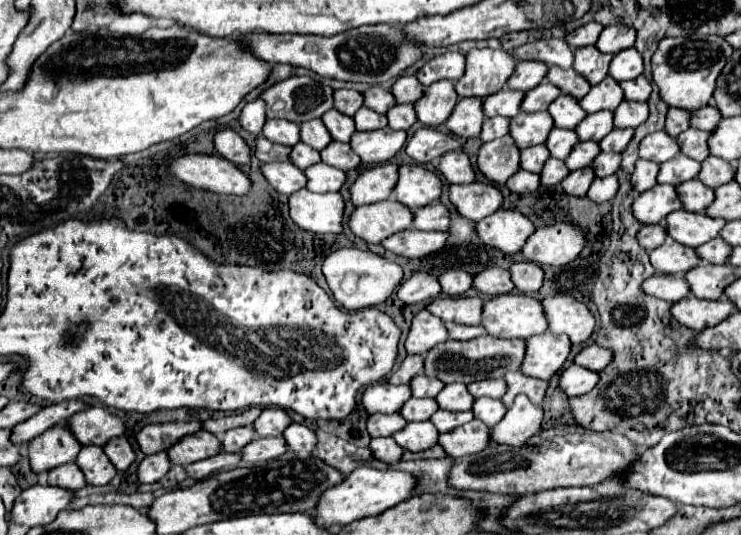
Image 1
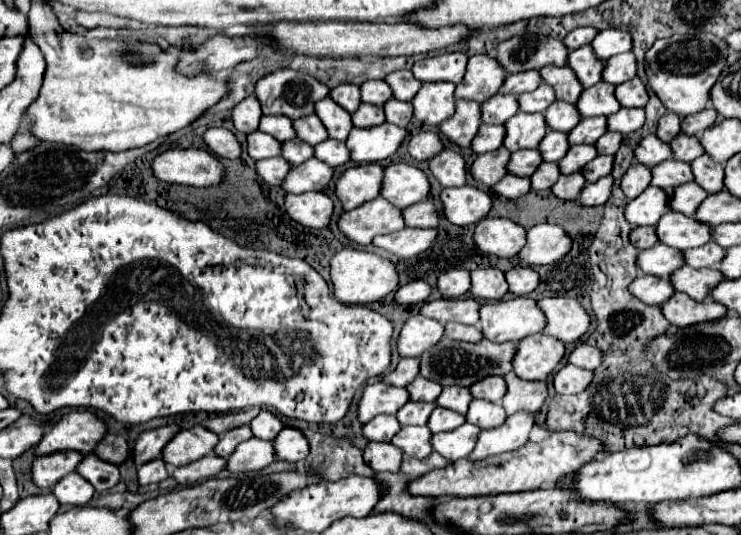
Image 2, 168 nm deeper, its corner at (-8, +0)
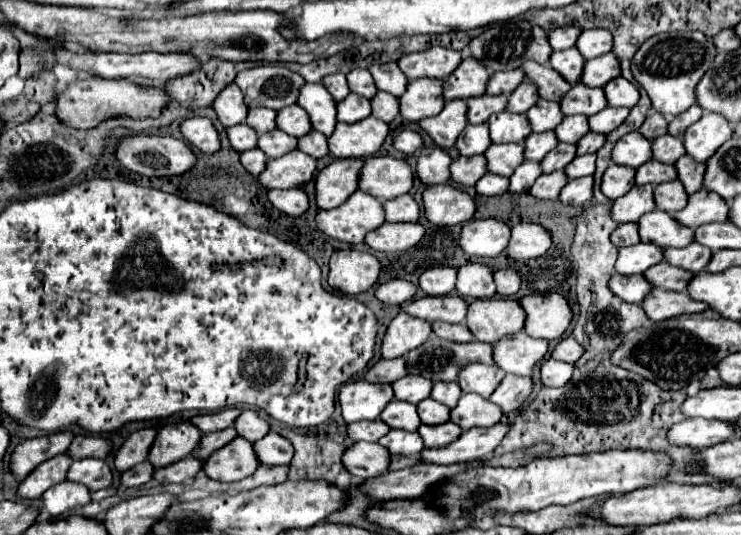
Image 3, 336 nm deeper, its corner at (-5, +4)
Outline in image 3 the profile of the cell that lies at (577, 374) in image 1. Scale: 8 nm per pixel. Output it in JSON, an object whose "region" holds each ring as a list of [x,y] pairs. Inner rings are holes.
{"region":[[[547,359],[541,367],[541,381],[545,387],[565,387],[565,383],[569,383],[571,377],[573,377],[571,363]]]}

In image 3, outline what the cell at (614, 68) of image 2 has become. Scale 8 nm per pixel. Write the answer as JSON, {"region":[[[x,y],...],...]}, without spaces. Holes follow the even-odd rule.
{"region":[[[605,53],[601,57],[589,59],[585,63],[585,71],[581,83],[587,87],[605,87],[611,79],[621,75],[621,63],[615,53]]]}

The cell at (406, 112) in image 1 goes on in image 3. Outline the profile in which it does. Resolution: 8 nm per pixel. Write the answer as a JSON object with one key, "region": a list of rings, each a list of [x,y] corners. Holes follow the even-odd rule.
{"region":[[[379,91],[371,99],[371,107],[373,107],[373,115],[385,123],[391,123],[399,115],[399,99],[383,91]]]}

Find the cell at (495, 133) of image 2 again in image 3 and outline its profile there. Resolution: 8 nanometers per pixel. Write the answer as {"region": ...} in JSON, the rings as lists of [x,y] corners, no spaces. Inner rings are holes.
{"region":[[[469,125],[465,127],[465,131],[461,133],[461,139],[457,139],[457,149],[461,155],[471,157],[471,155],[479,155],[485,153],[489,149],[489,125]]]}

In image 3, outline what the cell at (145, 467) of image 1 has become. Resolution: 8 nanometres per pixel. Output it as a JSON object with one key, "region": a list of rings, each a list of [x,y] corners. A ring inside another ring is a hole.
{"region":[[[145,461],[145,463],[121,473],[121,485],[125,485],[125,487],[145,485],[145,483],[149,483],[153,479],[153,471],[155,471],[153,465],[149,461]]]}

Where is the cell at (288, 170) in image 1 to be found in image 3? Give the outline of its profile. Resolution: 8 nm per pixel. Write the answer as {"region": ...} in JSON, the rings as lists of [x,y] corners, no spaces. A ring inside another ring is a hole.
{"region":[[[253,149],[253,151],[245,151],[241,153],[241,163],[243,167],[251,173],[251,175],[261,175],[265,165],[267,165],[267,155],[261,149]]]}

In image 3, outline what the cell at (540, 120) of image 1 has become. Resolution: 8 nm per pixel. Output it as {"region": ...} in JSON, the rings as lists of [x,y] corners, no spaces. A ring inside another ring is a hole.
{"region":[[[509,111],[491,115],[489,129],[491,129],[493,143],[523,143],[531,135],[527,117]]]}

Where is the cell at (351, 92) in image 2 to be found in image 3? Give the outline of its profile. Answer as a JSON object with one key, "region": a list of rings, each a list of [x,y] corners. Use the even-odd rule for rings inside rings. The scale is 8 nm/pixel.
{"region":[[[337,73],[337,75],[327,75],[325,79],[323,79],[323,85],[325,85],[325,89],[333,95],[333,99],[339,103],[339,101],[343,101],[351,91],[349,91],[349,85],[347,85],[347,79],[345,79],[345,75],[343,73]]]}

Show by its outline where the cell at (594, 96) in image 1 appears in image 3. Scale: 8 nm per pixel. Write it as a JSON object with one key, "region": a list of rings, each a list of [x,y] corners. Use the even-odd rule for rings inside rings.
{"region":[[[577,83],[571,87],[571,91],[561,99],[561,111],[565,115],[595,115],[597,111],[593,109],[605,109],[607,99],[603,89],[593,89],[583,83]]]}

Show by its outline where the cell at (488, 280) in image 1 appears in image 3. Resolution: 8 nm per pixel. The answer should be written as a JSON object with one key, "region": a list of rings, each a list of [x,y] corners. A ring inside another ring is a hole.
{"region":[[[481,263],[463,265],[457,275],[457,293],[461,297],[471,299],[493,297],[497,293],[497,285],[493,281],[493,269]]]}

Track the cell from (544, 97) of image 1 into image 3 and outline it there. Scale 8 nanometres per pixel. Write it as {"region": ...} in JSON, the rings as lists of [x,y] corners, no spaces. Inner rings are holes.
{"region":[[[523,81],[511,95],[509,95],[509,111],[511,113],[525,113],[529,111],[535,103],[539,101],[537,95],[537,85],[533,85],[533,81]]]}

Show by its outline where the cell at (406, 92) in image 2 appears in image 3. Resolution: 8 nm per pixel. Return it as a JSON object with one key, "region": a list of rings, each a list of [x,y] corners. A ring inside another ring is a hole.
{"region":[[[395,61],[391,63],[381,63],[381,65],[373,65],[369,67],[375,85],[379,91],[387,91],[395,97],[401,97],[407,89],[407,77],[403,75],[403,71],[397,67]]]}

